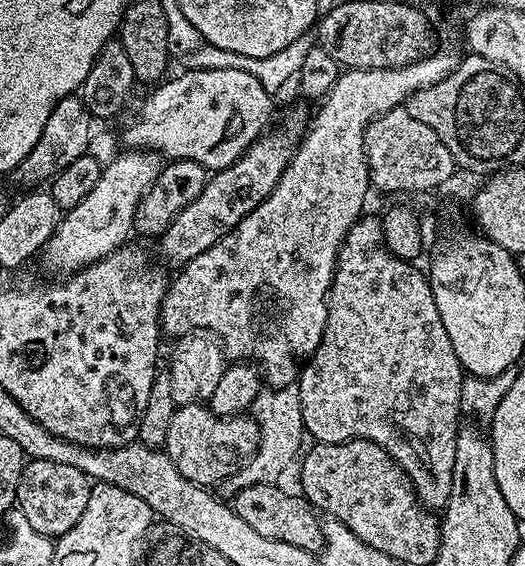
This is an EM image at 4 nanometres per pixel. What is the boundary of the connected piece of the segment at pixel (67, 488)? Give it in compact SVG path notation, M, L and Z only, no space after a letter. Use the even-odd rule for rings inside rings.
M28 460L21 471L17 509L23 512L22 520L33 531L58 539L70 531L89 503L92 482L77 467L53 461Z

